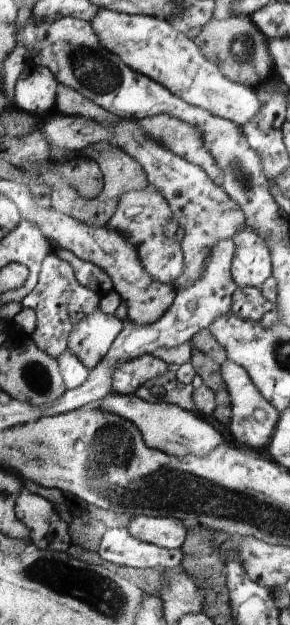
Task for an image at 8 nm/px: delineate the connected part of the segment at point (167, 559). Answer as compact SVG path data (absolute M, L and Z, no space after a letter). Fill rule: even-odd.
M113 529L109 530L107 534L102 537L98 548L98 554L105 560L116 562L121 566L132 566L137 568L157 568L161 566L164 570L179 568L181 562L183 562L183 550L170 549L169 547L162 547L147 541L142 541L137 537L134 537L126 529Z

